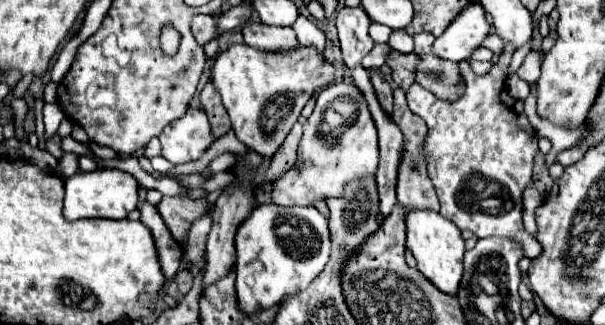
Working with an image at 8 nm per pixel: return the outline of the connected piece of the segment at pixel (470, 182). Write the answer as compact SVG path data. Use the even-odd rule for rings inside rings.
M505 43L499 63L495 63L487 75L475 75L463 65L467 89L457 101L433 97L433 93L419 83L411 85L407 101L409 109L429 127L425 153L429 155L429 177L441 203L439 213L461 231L473 231L479 239L489 235L513 237L523 243L525 257L533 259L539 257L541 245L531 241L531 235L523 229L521 215L523 191L531 183L535 155L539 153L539 135L523 111L523 101L519 101L519 111L505 103L511 101L505 91L505 77L513 51L515 47Z

